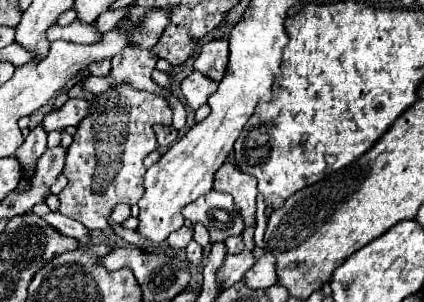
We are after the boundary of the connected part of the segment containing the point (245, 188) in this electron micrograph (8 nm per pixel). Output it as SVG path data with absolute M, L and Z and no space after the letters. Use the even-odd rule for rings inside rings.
M225 163L217 173L215 173L215 191L229 193L233 197L235 209L241 215L245 227L255 225L255 197L257 197L257 181L241 173L235 165Z

